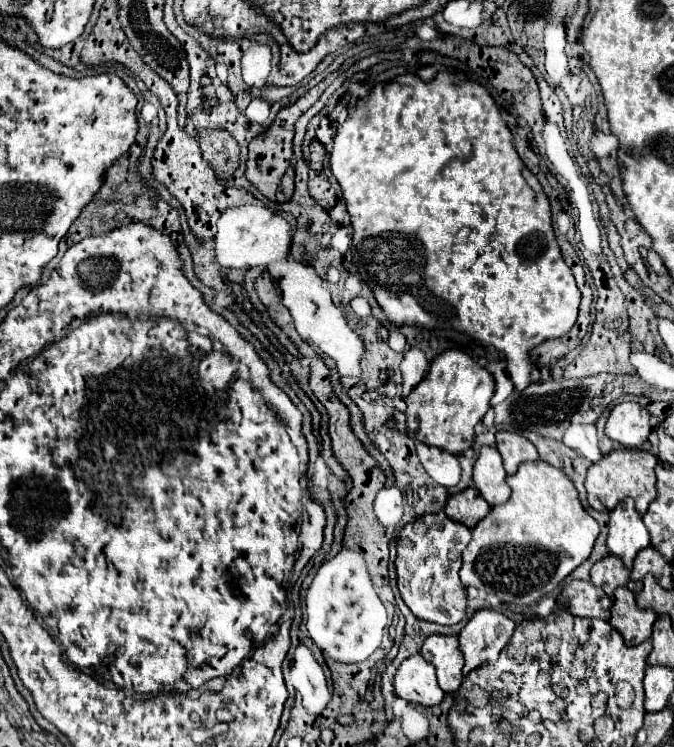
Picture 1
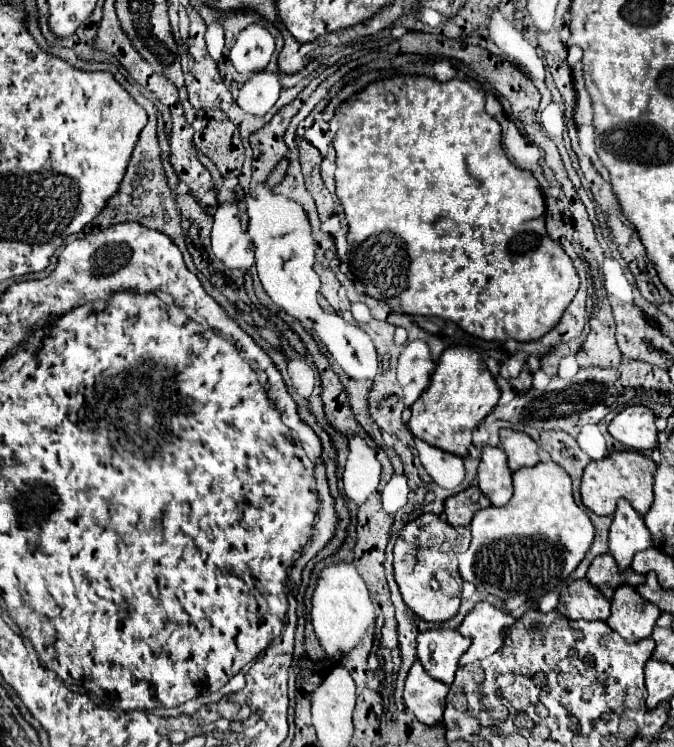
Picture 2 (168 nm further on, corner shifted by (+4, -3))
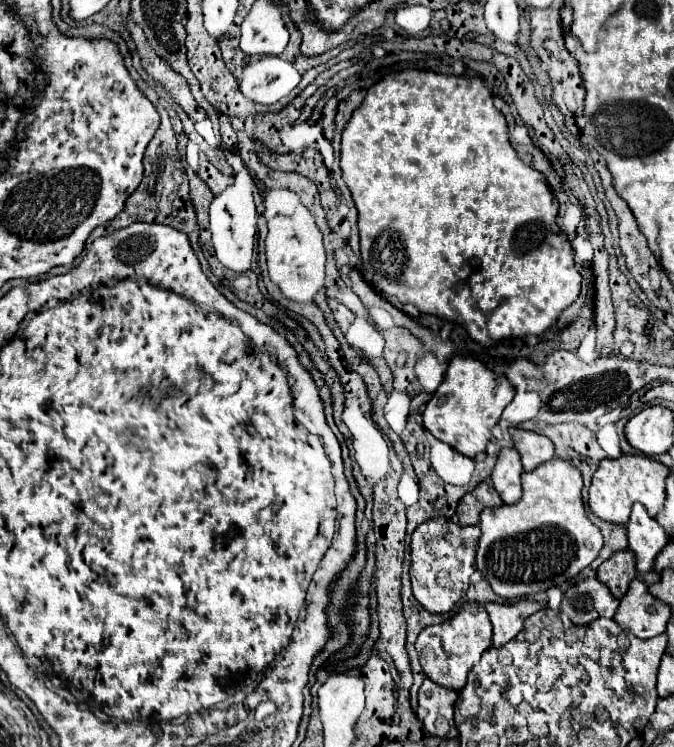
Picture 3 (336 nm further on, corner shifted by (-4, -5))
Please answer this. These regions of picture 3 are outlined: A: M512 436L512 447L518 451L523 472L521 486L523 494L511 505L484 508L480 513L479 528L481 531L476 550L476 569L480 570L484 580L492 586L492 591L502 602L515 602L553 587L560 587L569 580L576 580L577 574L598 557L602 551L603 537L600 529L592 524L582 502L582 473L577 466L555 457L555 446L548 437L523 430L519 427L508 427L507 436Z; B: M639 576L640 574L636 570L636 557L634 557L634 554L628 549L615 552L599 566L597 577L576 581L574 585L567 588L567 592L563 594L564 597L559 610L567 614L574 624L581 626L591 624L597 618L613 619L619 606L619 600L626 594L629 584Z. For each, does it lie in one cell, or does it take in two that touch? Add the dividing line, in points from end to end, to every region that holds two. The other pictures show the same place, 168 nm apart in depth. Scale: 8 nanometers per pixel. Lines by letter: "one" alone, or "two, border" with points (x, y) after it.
A: two, border (554, 457), (540, 463), (530, 471), (523, 471)
B: two, border (597, 576), (608, 588), (618, 600)

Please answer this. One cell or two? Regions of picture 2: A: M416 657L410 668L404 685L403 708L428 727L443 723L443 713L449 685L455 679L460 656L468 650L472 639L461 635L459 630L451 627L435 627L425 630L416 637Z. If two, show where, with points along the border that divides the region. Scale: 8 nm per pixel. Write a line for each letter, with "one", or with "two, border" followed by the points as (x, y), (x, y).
A: two, border (417, 658), (429, 675), (448, 685)

